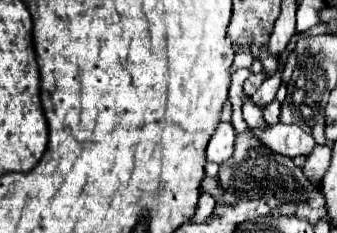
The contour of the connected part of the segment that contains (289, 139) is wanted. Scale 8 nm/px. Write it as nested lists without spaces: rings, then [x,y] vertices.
[[[278,122],[274,126],[252,130],[252,134],[254,138],[262,140],[262,144],[268,146],[272,152],[288,156],[288,158],[310,154],[316,146],[316,140],[296,124]]]

